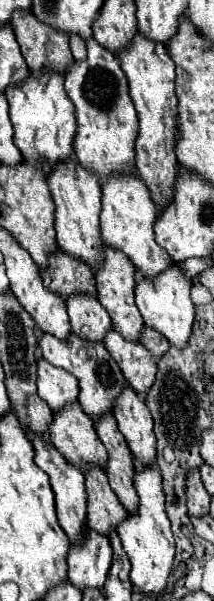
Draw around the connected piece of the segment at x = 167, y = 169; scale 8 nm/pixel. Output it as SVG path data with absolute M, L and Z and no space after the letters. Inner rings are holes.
M143 34L135 36L135 42L131 42L131 50L127 50L127 54L119 54L119 62L129 80L129 94L139 116L139 136L135 144L137 172L151 190L151 198L157 208L163 208L163 204L171 202L173 198L173 184L177 172L175 144L179 140L179 130L175 122L175 64L171 62L165 46L155 46L155 42L147 42Z

